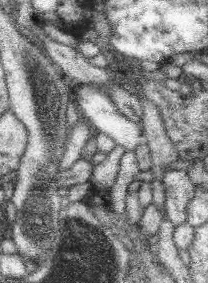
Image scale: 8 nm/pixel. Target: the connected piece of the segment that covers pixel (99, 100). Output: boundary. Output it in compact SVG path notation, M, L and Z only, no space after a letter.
M92 86L74 87L74 101L96 131L107 133L127 151L135 151L137 145L146 143L141 124L127 118L117 109L109 95L97 92Z

